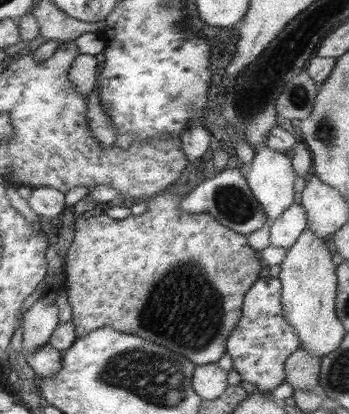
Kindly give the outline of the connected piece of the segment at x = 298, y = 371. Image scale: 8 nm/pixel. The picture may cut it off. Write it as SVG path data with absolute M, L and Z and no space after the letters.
M299 347L284 361L284 381L289 383L293 390L317 391L320 358Z

